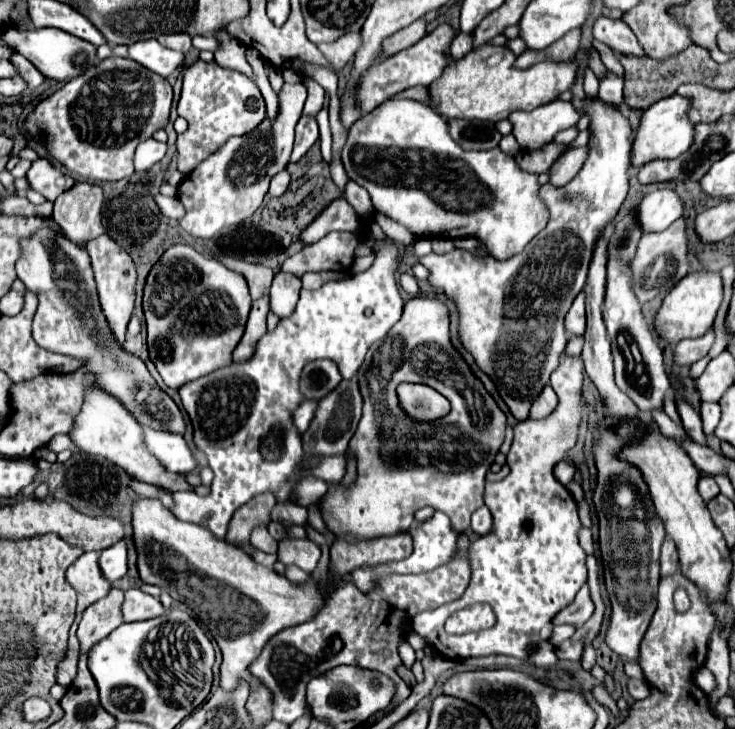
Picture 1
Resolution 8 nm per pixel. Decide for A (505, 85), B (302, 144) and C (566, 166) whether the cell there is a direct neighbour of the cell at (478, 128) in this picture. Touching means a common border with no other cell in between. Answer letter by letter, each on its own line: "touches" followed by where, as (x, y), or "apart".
A: touches (472, 118)
B: apart
C: apart

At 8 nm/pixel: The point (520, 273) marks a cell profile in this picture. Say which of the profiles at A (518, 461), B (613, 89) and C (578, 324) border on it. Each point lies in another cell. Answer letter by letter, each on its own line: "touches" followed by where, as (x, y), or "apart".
A: touches (555, 366)
B: touches (612, 107)
C: touches (566, 314)

